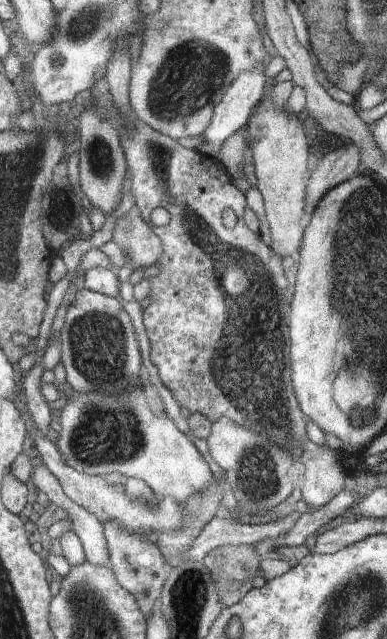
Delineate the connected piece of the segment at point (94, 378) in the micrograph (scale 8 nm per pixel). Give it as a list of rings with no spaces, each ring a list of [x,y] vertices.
[[[84,287],[78,290],[58,337],[62,339],[61,362],[66,370],[66,382],[79,394],[114,397],[142,387],[142,355],[130,315],[118,299]]]

